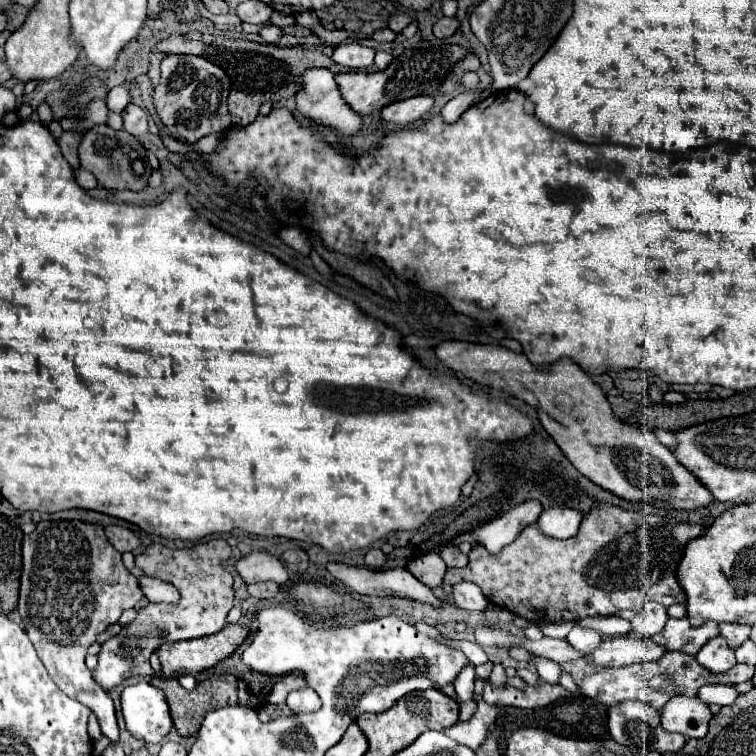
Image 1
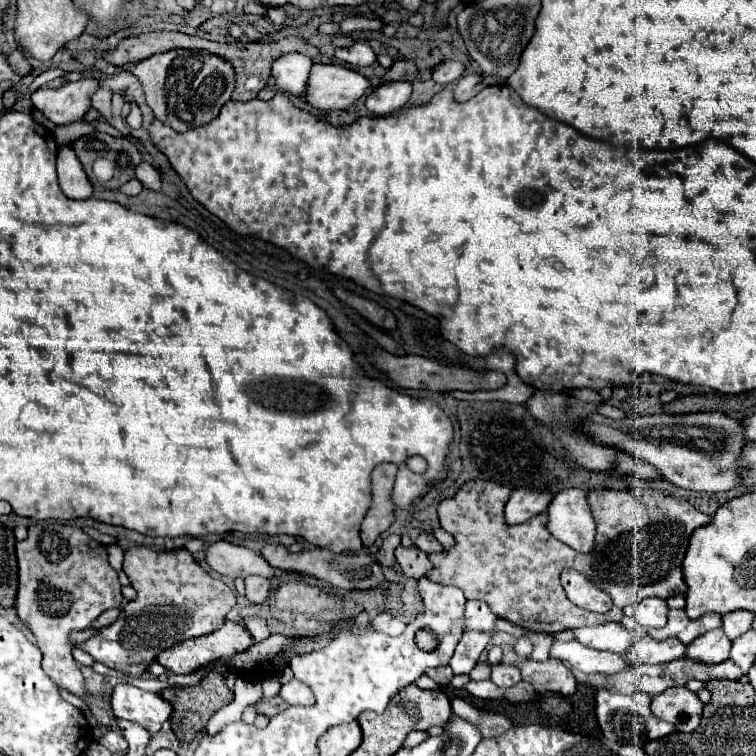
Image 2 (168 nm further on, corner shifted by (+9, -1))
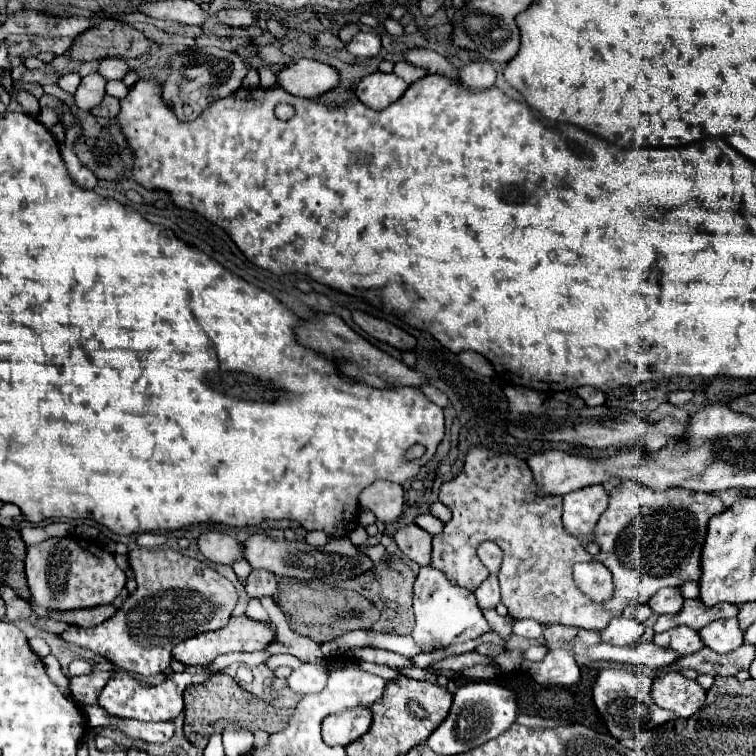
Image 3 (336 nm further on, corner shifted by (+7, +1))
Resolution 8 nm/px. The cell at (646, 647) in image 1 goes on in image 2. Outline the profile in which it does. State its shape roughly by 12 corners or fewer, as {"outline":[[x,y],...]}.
{"outline":[[677,638],[633,640],[625,656],[637,664],[683,658]]}

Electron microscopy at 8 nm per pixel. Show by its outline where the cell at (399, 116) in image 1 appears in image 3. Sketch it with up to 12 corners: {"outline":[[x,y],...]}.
{"outline":[[375,72],[361,80],[357,96],[383,110],[399,100],[409,84]]}

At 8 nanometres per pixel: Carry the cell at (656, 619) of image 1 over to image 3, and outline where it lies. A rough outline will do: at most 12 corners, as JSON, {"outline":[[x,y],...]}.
{"outline":[[663,588],[649,600],[659,616],[675,614],[683,606],[677,588]]}

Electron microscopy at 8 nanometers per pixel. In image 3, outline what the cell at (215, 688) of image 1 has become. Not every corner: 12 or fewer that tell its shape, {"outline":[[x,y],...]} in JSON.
{"outline":[[215,672],[189,684],[183,732],[205,748],[213,732],[279,732],[293,712]]}

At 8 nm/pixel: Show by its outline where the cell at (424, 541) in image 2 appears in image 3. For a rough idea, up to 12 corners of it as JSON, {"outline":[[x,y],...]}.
{"outline":[[421,514],[415,524],[431,536],[443,530],[443,522]]}

